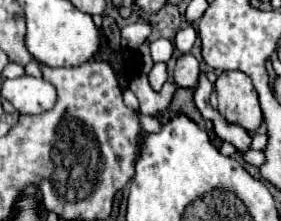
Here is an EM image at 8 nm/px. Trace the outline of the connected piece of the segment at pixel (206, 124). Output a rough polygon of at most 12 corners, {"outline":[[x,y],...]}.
{"outline":[[178,87],[170,111],[188,115],[208,131],[216,147],[224,141],[194,105],[194,91]]}

